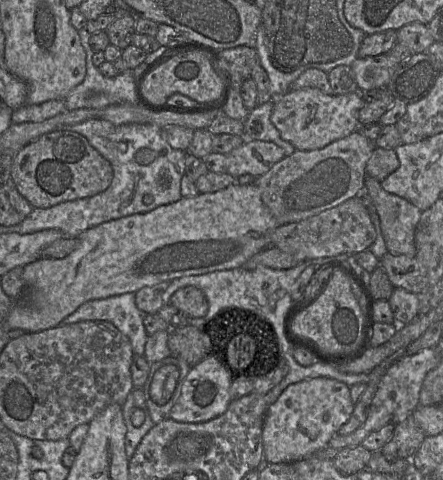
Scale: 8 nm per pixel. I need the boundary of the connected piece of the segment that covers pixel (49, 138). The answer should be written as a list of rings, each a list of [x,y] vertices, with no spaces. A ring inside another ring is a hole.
[[[57,129],[23,147],[13,158],[11,177],[19,193],[33,208],[88,198],[105,191],[113,180],[113,168],[89,141],[71,129]]]

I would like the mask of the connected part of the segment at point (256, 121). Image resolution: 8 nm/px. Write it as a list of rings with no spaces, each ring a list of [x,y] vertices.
[[[270,101],[258,105],[254,110],[250,111],[248,117],[245,119],[245,140],[260,140],[273,142],[281,147],[286,156],[291,155],[296,151],[294,146],[285,141],[277,128],[271,121],[275,101]]]

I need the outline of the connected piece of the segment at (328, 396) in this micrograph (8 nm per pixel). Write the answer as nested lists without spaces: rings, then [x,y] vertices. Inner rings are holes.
[[[313,378],[291,384],[278,399],[268,406],[262,429],[263,455],[269,464],[290,463],[302,460],[325,448],[339,428],[351,417],[355,404],[350,397],[350,387],[330,378]]]

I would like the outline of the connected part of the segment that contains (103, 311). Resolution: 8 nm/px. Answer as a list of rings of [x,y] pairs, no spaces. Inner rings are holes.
[[[127,292],[102,299],[90,300],[67,316],[62,324],[102,320],[112,323],[128,337],[134,355],[144,356],[147,333],[142,312],[135,303],[135,293]]]

